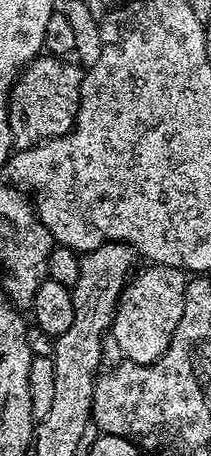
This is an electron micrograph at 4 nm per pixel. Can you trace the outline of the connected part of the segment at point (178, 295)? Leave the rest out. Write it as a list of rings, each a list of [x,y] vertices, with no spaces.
[[[151,264],[146,268],[148,270],[140,269],[123,289],[119,305],[115,307],[115,323],[109,331],[110,337],[115,337],[115,346],[123,353],[122,357],[142,366],[156,362],[169,348],[173,332],[177,332],[177,324],[181,324],[189,281],[184,271],[172,266]]]

